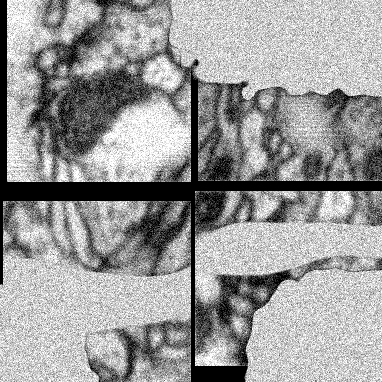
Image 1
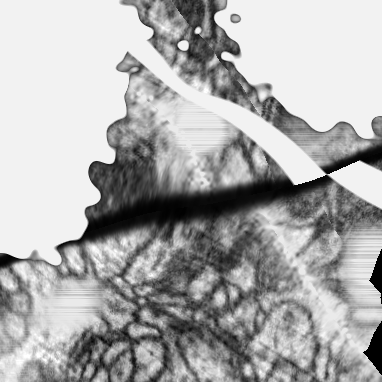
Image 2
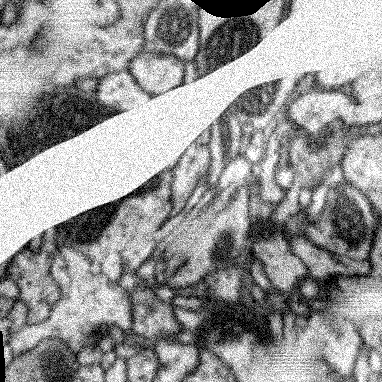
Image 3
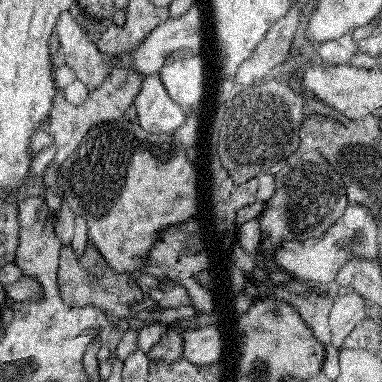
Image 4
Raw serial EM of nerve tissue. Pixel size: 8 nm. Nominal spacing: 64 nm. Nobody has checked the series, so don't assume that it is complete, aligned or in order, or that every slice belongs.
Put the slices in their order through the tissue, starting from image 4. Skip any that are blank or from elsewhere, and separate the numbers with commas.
4, 2, 3, 1

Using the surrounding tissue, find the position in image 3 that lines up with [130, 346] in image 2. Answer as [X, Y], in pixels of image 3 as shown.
[156, 348]

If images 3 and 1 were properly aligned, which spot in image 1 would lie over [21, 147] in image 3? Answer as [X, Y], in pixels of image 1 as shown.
[74, 117]

